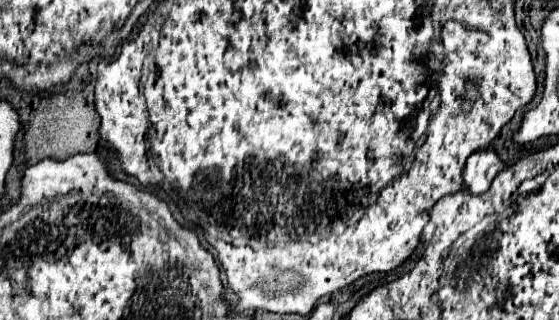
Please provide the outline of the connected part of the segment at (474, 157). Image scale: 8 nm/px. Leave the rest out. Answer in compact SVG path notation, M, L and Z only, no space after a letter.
M493 146L477 150L467 160L467 166L465 166L465 172L463 172L463 180L465 180L463 184L469 188L469 192L481 194L489 188L495 174L501 172L503 168L505 168L505 164L503 164L503 160L499 158L499 154L495 152Z

